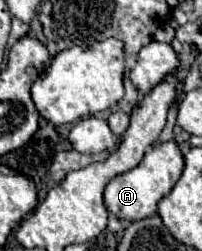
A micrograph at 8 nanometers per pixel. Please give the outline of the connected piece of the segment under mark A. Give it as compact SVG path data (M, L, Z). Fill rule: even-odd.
M167 141L167 143L159 143L155 147L151 147L143 161L127 171L127 173L121 173L117 175L115 179L109 181L109 185L105 187L105 205L107 209L123 219L123 221L141 221L145 217L151 217L157 213L157 203L159 199L163 199L177 183L177 179L181 177L181 171L185 167L185 161L183 161L183 155L181 155L181 149L175 141Z

